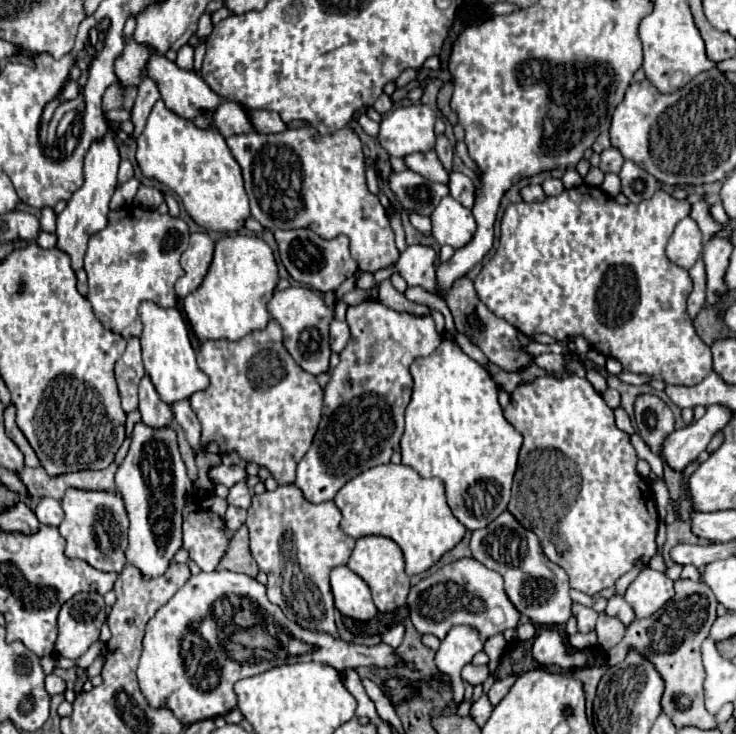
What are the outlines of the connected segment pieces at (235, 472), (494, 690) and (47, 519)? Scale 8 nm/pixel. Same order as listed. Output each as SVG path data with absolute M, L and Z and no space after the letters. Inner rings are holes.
M216 466L210 470L210 478L218 484L224 484L228 488L232 488L234 484L238 482L246 482L248 480L248 474L246 474L246 468L240 468L240 466Z
M508 676L508 678L496 680L496 682L492 684L492 688L490 688L490 692L488 692L488 698L490 698L492 706L496 706L496 704L508 694L508 690L510 690L512 684L516 682L516 678L518 678L518 676Z
M42 498L34 512L36 512L36 518L40 520L40 524L46 524L46 526L60 526L60 522L64 518L64 510L62 510L60 502L54 498Z

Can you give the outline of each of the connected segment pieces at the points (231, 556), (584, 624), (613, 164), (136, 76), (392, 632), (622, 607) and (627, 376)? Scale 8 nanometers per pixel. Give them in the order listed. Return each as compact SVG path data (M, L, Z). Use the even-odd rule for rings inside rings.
M246 526L234 532L224 558L218 564L218 570L234 570L234 572L248 574L252 578L258 574L258 564L254 562L250 548L248 548L248 528Z
M574 604L574 614L578 618L578 630L580 632L590 632L596 626L596 618L598 614L592 608L586 608L582 604Z
M608 148L608 150L602 152L600 170L602 170L602 172L614 172L614 174L618 174L620 168L622 168L622 162L624 162L622 154L620 154L618 150L614 150L614 148Z
M126 42L124 54L118 58L116 74L122 86L138 86L140 80L144 78L142 66L146 66L146 46L138 46L138 42Z
M398 624L398 626L390 628L390 630L382 636L382 640L386 640L386 644L388 644L388 646L396 648L396 646L402 642L402 630L404 630L404 624Z
M612 596L612 598L608 600L606 614L620 618L624 626L628 626L628 624L630 624L630 622L636 618L636 616L634 616L632 606L630 606L630 604L624 600L624 596Z
M622 372L622 374L616 375L617 378L627 384L636 384L636 386L640 386L640 384L648 384L652 378L650 376L646 376L646 374L642 374L642 376L636 376L636 374L632 374L632 372Z

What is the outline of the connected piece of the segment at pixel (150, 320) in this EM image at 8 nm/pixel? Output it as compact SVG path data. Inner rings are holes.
M142 302L140 304L140 318L144 324L144 330L140 334L142 344L142 360L146 368L146 376L152 380L160 400L166 404L186 400L190 394L198 390L206 390L208 376L198 368L196 354L190 344L190 334L186 320L182 318L180 310L176 308L160 308L154 302Z

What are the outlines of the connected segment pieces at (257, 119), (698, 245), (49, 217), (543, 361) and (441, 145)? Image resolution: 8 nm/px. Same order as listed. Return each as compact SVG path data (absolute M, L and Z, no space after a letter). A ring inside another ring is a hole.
M244 106L244 110L252 122L254 132L258 132L258 134L276 134L276 132L286 130L286 124L278 118L278 114L270 114L268 110L250 110L246 106Z
M690 216L680 220L680 224L676 226L668 242L666 254L674 264L686 270L690 270L694 262L702 256L702 234L698 224Z
M44 208L44 210L42 210L40 228L42 228L44 232L50 232L50 234L56 230L56 214L52 212L52 208Z
M540 354L540 356L534 356L534 364L544 368L546 372L560 372L560 370L564 370L562 354Z
M440 134L436 138L436 148L434 150L436 150L440 162L446 166L446 170L452 170L452 154L454 154L454 148L450 146L450 142L448 142L448 138L444 134Z

